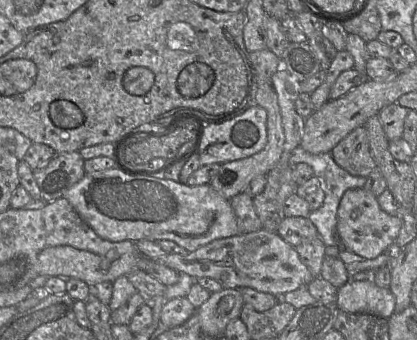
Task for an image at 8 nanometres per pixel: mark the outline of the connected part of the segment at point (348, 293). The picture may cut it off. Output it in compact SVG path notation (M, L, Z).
M349 280L337 291L336 306L349 313L371 313L388 319L395 312L395 297L389 288L378 287L371 280Z

